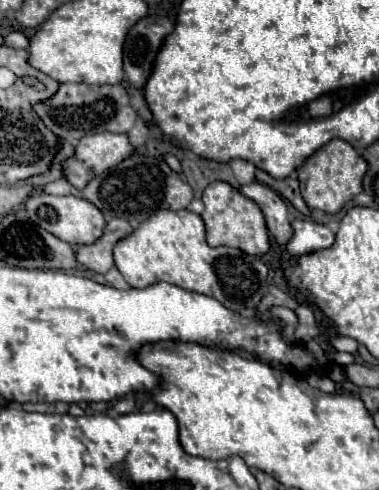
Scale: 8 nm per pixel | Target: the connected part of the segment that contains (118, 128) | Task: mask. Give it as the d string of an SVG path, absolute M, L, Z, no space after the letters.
M63 83L49 101L35 105L35 111L55 135L71 143L79 141L87 133L99 133L99 131L129 133L137 119L137 113L131 109L129 95L123 85Z

